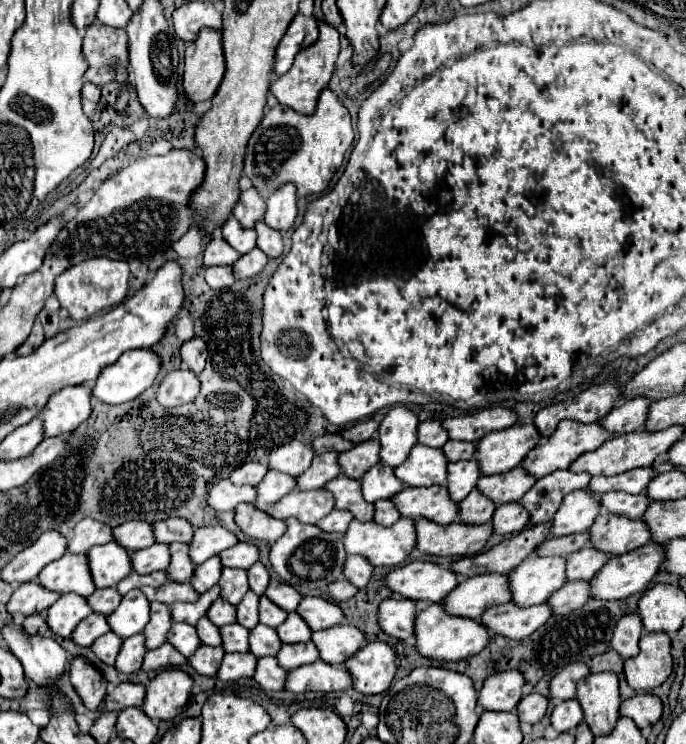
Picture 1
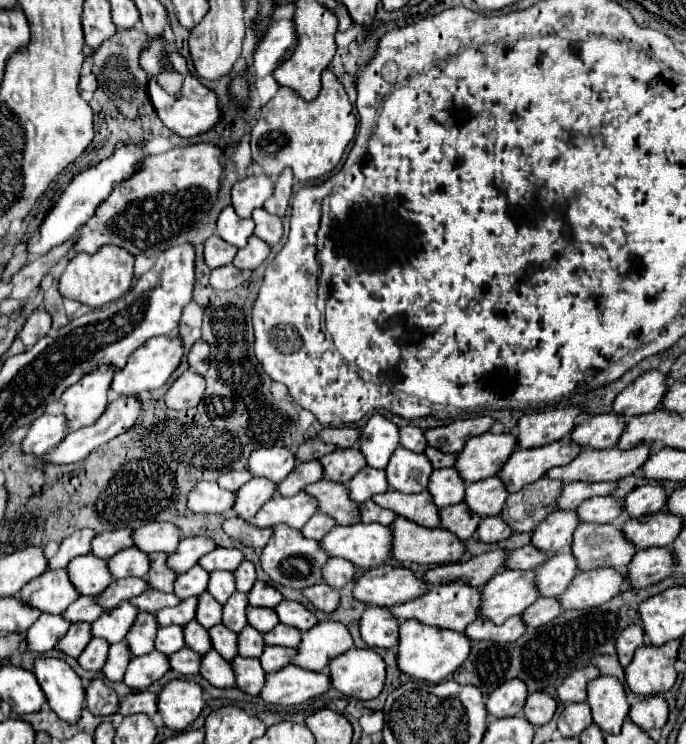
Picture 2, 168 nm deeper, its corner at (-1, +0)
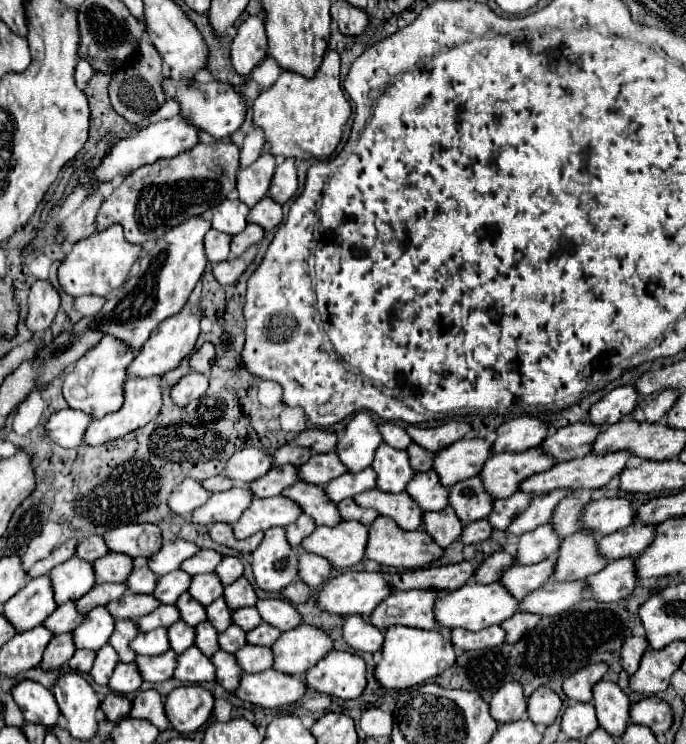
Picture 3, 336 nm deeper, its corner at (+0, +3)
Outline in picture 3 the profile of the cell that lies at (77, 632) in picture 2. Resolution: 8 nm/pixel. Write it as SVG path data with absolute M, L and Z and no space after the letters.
M64 634L64 636L54 636L50 640L50 644L44 650L44 658L40 662L42 670L56 670L62 664L66 664L72 654L74 654L76 646L72 644L72 634Z

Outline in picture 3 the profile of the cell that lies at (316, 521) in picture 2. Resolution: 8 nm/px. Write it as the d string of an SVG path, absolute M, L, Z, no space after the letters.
M300 514L296 522L286 526L288 544L292 544L292 548L296 548L300 544L300 540L304 540L304 536L308 536L312 532L312 528L316 528L316 524L312 524L312 520L308 520L308 516Z

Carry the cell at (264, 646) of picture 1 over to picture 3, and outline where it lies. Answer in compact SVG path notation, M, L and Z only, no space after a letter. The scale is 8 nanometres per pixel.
M234 624L228 626L224 632L220 632L220 636L218 636L218 646L230 654L234 654L244 644L246 644L246 632L236 628Z

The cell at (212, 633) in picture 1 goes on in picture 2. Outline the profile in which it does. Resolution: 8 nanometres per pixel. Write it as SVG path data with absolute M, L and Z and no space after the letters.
M191 621L185 625L185 641L187 641L189 649L199 651L203 655L213 649L211 639L209 639L209 631L205 627L201 627L197 621Z

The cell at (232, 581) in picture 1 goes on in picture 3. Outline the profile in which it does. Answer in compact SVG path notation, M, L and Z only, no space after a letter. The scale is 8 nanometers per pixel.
M200 574L200 576L192 576L192 582L188 586L188 594L200 602L202 606L212 604L212 600L222 596L224 586L220 584L220 580L216 580L216 574Z

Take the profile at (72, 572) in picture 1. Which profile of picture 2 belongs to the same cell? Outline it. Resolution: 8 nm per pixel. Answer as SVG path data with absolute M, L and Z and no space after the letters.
M47 569L21 591L21 599L43 613L63 613L81 593L69 579L67 569Z

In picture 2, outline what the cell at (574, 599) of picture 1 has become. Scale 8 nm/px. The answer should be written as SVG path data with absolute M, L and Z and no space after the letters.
M541 597L537 599L537 603L533 603L533 607L529 607L529 611L523 613L523 619L527 627L541 627L553 621L561 611L563 609L557 597Z

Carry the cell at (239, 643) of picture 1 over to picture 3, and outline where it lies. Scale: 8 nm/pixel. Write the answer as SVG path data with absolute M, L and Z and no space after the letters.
M204 620L196 626L196 640L194 640L194 646L204 654L204 656L212 656L212 652L220 650L218 644L216 644L216 636L218 632Z

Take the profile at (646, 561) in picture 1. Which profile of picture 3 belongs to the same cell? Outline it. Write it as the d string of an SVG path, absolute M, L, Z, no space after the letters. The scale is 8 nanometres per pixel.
M546 582L534 592L530 592L526 598L520 600L518 612L532 612L538 616L554 616L568 608L572 608L574 602L580 602L584 596L584 582L568 582L568 584L552 584Z

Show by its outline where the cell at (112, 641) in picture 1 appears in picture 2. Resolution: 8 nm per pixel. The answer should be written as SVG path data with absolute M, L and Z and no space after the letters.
M101 637L91 639L87 649L79 655L79 663L83 669L91 669L91 671L101 671L105 667L105 659L109 653L109 643Z

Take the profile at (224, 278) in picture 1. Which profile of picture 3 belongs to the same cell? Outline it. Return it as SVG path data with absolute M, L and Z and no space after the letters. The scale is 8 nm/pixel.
M250 246L242 256L228 258L228 260L216 264L212 272L220 284L234 284L242 276L242 272L252 264L254 256L256 256L256 246Z

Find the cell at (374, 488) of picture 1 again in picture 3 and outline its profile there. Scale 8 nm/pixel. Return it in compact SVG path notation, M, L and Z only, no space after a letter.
M366 468L356 474L342 474L342 476L334 478L332 482L328 482L324 486L324 492L332 502L340 502L340 500L352 498L360 492L372 490L374 480L376 480L376 474L372 474L372 468Z

